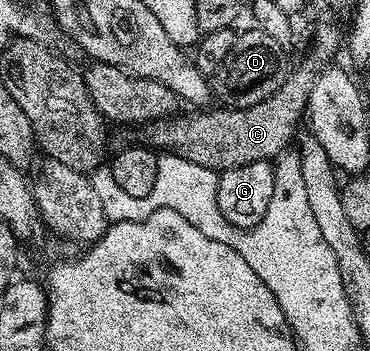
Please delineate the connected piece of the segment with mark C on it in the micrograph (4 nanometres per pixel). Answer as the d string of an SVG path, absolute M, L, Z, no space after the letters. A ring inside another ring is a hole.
M321 28L311 43L311 52L296 67L294 64L288 70L287 80L281 89L265 97L265 101L257 101L257 105L248 107L218 109L219 111L195 109L190 112L192 115L176 113L165 119L154 119L142 128L142 142L156 152L180 155L185 157L185 161L193 161L193 165L201 165L216 173L237 169L253 161L271 161L282 156L290 148L287 146L296 142L299 122L304 122L307 114L307 102L313 93L315 77L334 60L331 58L339 43L341 47L341 35L339 39L333 28Z

